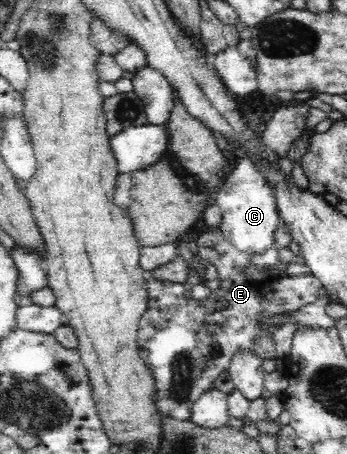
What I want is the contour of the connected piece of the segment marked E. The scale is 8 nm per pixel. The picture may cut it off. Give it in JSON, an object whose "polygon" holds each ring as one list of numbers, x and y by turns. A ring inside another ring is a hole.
{"polygon":[[203,232,196,240,196,242,198,245,198,254,215,265,218,271,220,288,218,288,217,291,212,290,211,295,209,295,209,297,206,299,187,299,183,297,185,289,182,283,173,283,173,281,161,281,159,279,149,277,147,281,147,295,149,296,149,301,147,309,140,317,139,331,137,335,137,343,140,348,141,358,145,364,151,368,151,372,153,372,153,380,155,380,155,403,157,404,159,411,162,413,163,417,171,417,173,419,185,421,189,420,191,417,191,409,193,407,193,403,197,401,198,397,201,397,201,393,205,393,205,391,209,391,209,389,214,388,215,379,219,377,219,373,221,373,221,371,229,369,229,364,231,364,233,357,237,356,237,353,253,353,257,355,257,357,261,358,261,360,277,358,276,346,275,342,273,341,273,333,275,331,268,331,268,325,272,322,272,319,277,314,297,311,297,309,301,309,301,307,309,305,309,303,313,303,313,301,317,301,317,299,321,299,321,297,327,298,329,296,327,288,325,288,325,286,323,286,321,283,321,280,317,279,317,277,315,277,313,274,309,275,308,277,289,277,284,272,278,273,277,271,273,270,271,266,267,266,267,273,263,272,264,267,257,267,256,265,252,265,252,263,250,263,250,257,252,255,239,251,234,247,232,243,229,243,229,241,223,237,221,232],[259,312,267,312,267,316,269,316,269,323,260,323,260,321,258,321]]}

